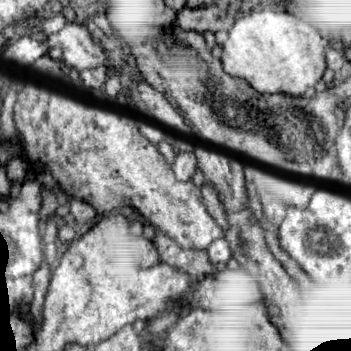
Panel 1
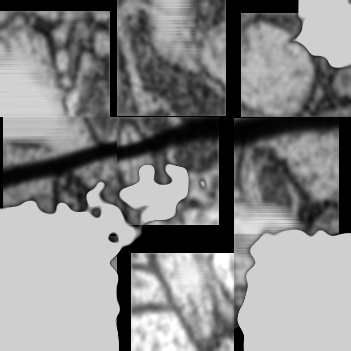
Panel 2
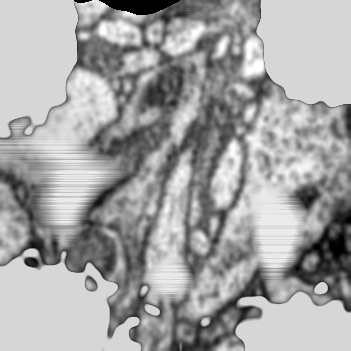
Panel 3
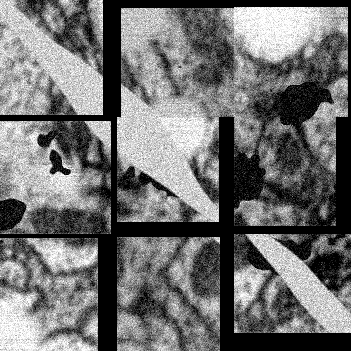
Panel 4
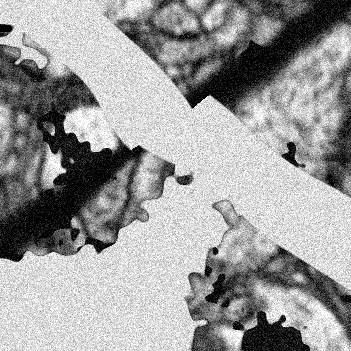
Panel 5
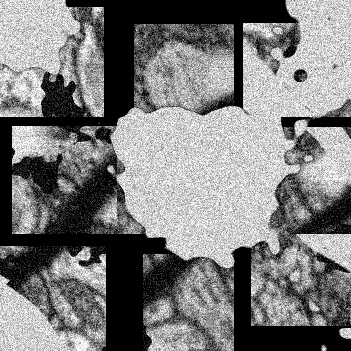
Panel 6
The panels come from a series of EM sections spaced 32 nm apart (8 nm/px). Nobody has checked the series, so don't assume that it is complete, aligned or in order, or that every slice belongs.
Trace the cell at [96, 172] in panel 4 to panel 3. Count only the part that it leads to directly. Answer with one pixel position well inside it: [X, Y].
[198, 240]

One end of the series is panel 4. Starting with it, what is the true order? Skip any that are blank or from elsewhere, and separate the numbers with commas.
4, 5, 1, 3, 6, 2

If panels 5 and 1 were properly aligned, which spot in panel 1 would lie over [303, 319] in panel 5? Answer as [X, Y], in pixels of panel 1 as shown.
[82, 281]

